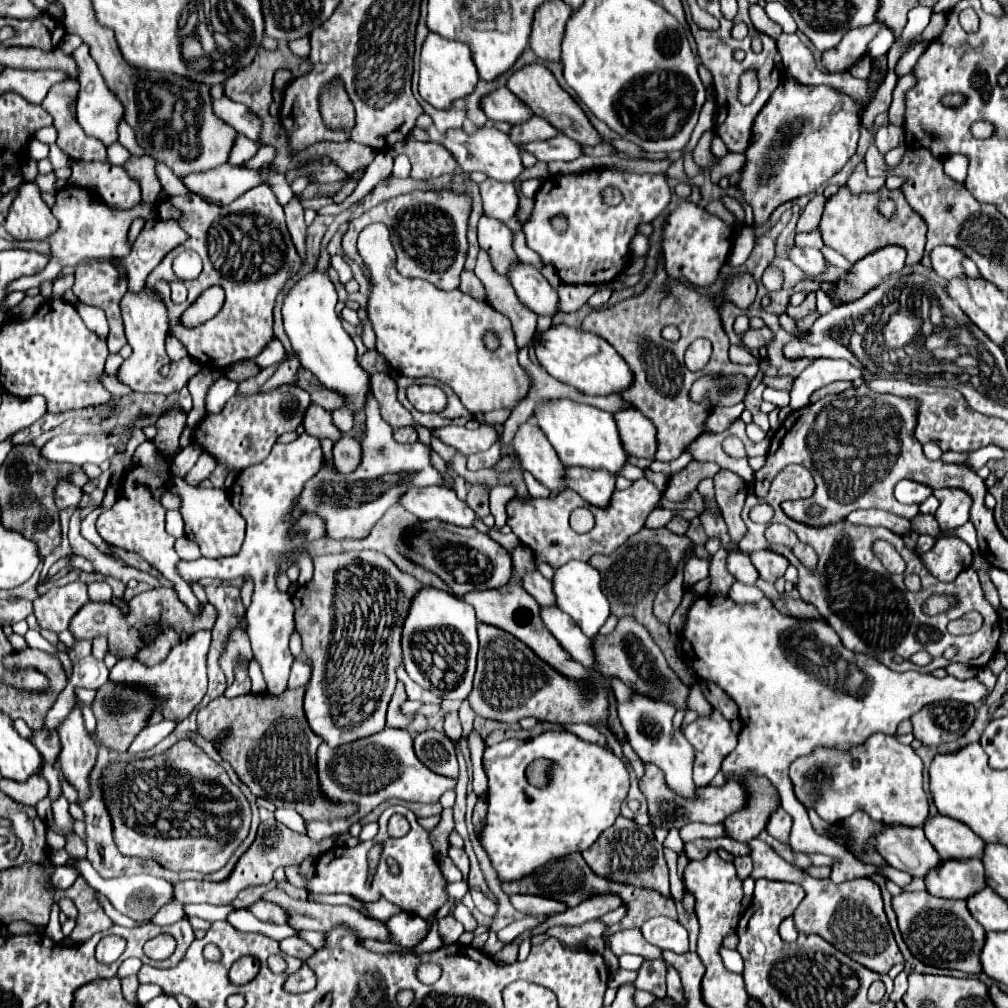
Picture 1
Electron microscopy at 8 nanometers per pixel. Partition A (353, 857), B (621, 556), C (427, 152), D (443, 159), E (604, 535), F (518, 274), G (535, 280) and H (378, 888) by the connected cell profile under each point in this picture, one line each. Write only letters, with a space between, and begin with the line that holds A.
A H
B
C D
E
F G

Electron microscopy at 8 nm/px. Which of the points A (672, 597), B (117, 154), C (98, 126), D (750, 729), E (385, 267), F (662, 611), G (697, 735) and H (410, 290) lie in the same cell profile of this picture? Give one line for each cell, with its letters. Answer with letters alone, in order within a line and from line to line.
A F
B
C
D
E H
G

